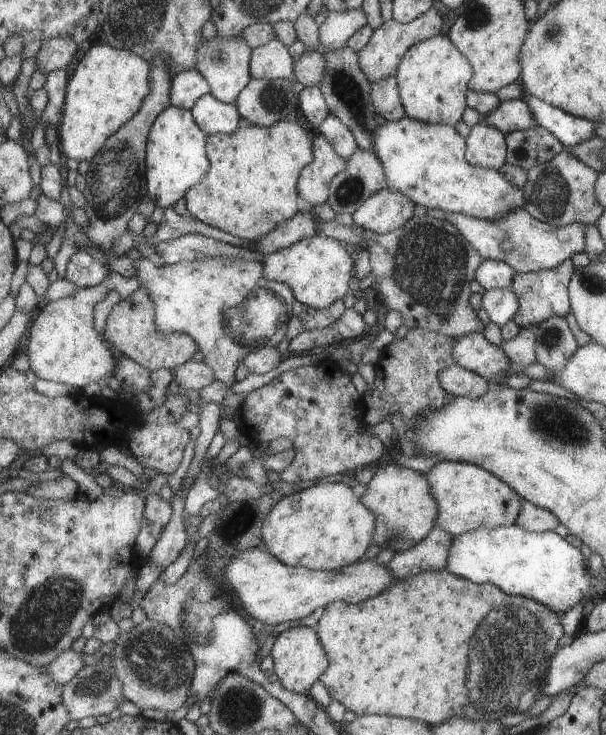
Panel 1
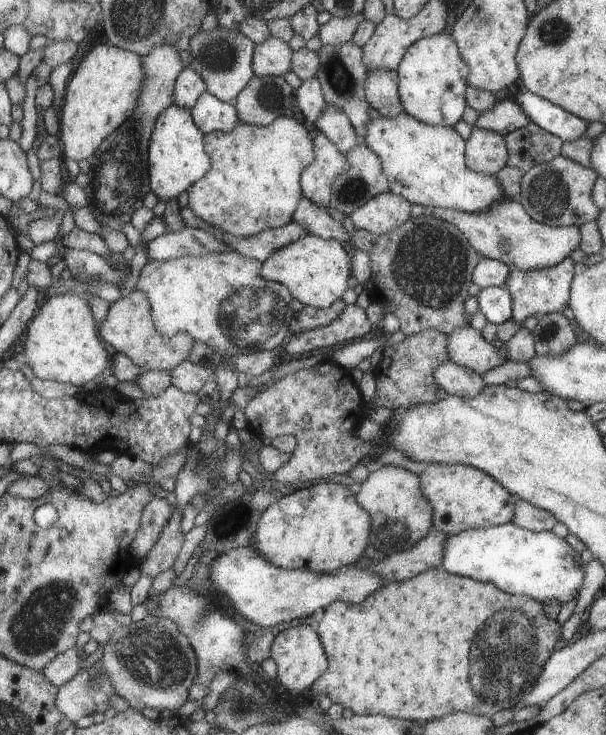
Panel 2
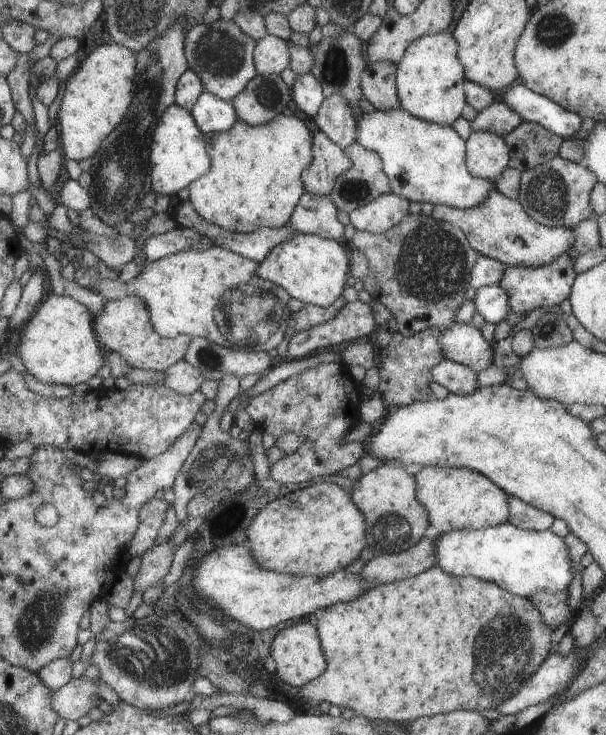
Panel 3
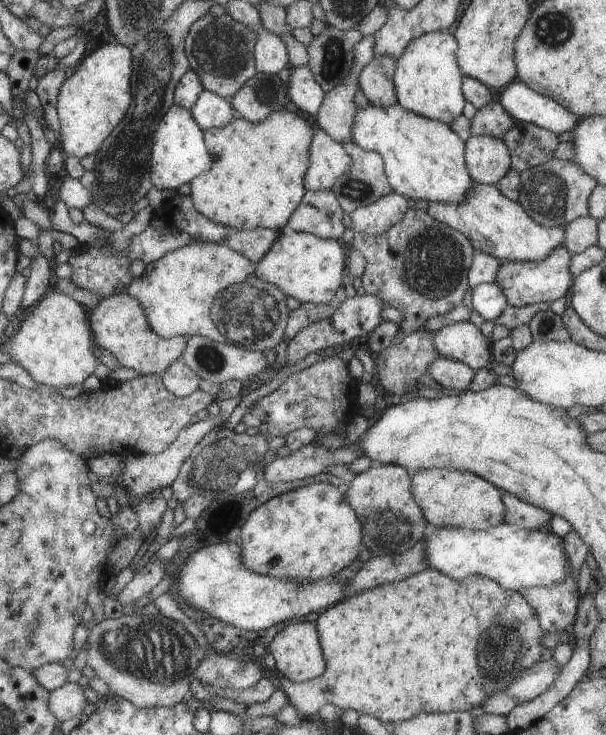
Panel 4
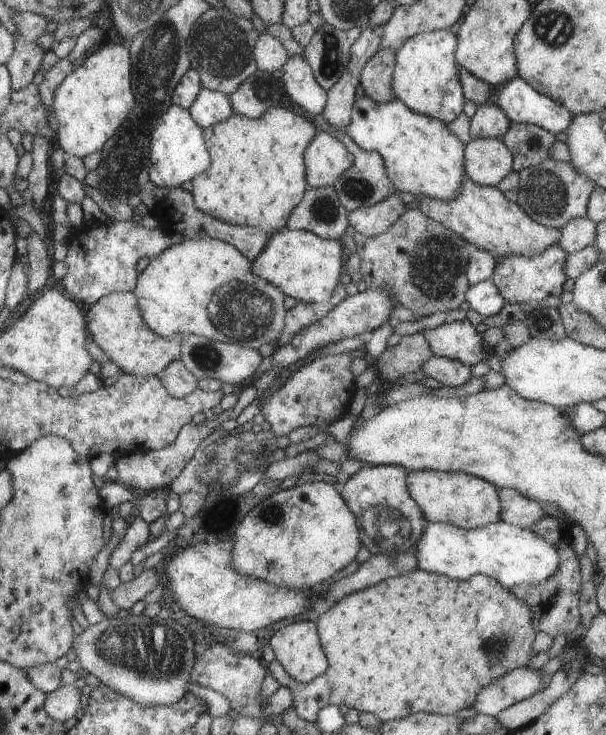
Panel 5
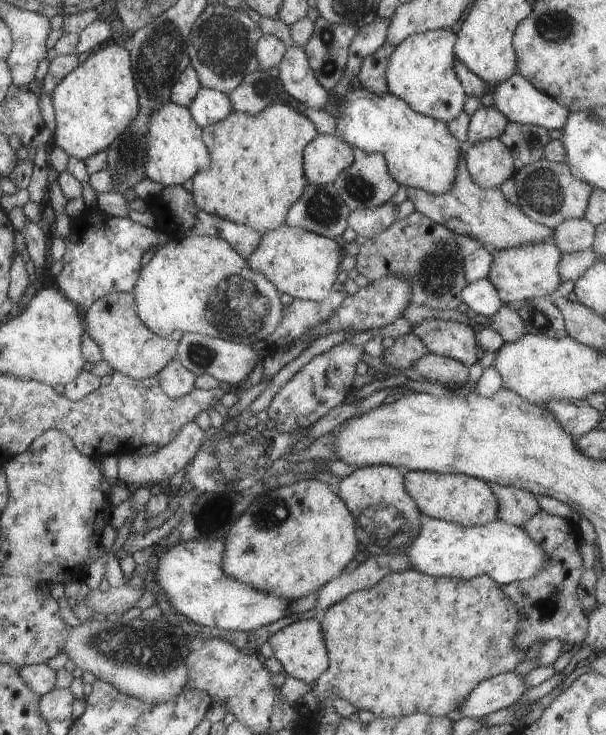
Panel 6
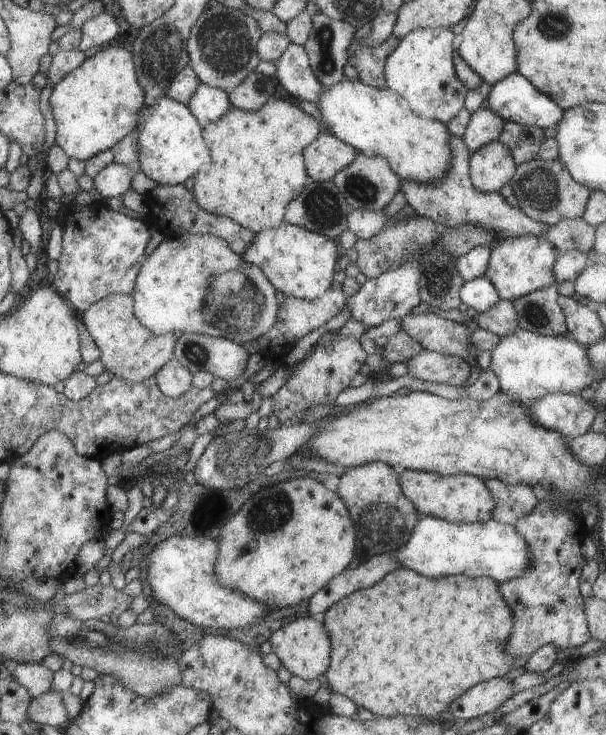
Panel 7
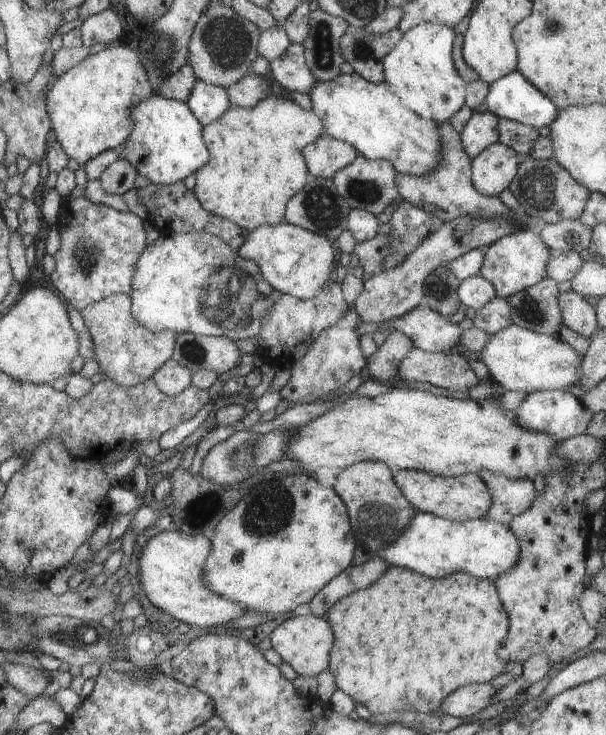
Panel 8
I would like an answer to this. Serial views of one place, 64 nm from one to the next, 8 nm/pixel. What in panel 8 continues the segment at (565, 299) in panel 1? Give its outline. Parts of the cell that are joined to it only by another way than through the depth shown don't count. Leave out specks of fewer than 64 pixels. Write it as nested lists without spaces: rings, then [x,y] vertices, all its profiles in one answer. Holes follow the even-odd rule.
[[[519,229],[510,235],[502,236],[485,248],[486,256],[479,275],[494,286],[497,296],[513,297],[522,290],[530,289],[546,277],[546,269],[553,252],[543,244],[539,234],[531,230]]]

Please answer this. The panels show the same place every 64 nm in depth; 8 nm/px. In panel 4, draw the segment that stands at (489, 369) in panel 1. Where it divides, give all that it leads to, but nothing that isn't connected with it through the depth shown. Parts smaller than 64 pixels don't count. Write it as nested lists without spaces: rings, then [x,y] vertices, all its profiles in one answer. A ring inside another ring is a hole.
[[[469,321],[444,325],[434,331],[434,346],[439,357],[462,362],[473,370],[490,366],[491,343]]]

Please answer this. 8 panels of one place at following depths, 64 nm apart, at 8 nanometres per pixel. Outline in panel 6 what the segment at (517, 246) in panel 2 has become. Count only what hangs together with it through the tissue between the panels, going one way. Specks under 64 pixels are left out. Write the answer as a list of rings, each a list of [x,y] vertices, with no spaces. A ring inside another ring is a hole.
[[[462,144],[462,158],[458,164],[458,176],[454,182],[454,188],[447,190],[447,194],[429,194],[416,188],[405,188],[407,200],[411,200],[414,210],[426,215],[433,222],[447,227],[455,234],[467,236],[471,240],[479,242],[494,252],[515,248],[515,246],[527,246],[527,244],[549,243],[554,236],[554,230],[539,223],[534,223],[516,205],[509,203],[500,190],[489,190],[479,187],[471,178],[467,170],[464,155],[465,146]]]

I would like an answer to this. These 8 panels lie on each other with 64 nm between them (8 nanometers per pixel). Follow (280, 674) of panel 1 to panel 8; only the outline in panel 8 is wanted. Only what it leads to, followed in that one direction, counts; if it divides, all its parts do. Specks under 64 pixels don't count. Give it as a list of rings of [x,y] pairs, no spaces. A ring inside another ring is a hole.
[[[311,613],[305,616],[290,614],[284,617],[279,626],[273,628],[268,635],[273,649],[287,666],[301,676],[317,676],[329,665],[330,649],[334,644],[334,633],[330,623],[324,617],[316,617]]]

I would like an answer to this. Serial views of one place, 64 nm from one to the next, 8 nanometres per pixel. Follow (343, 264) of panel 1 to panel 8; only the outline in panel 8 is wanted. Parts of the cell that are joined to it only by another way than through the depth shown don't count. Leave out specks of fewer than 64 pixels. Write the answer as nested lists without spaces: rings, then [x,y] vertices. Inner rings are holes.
[[[284,220],[275,226],[262,224],[258,229],[250,230],[245,242],[239,246],[236,253],[258,263],[263,278],[275,287],[275,290],[279,290],[283,295],[288,294],[305,300],[315,298],[322,292],[335,258],[333,248],[325,240],[325,236],[289,224]]]

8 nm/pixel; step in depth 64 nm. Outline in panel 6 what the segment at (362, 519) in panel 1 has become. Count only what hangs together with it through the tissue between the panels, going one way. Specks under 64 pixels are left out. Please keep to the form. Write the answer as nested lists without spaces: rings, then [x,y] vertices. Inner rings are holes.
[[[315,479],[299,480],[257,496],[224,538],[224,573],[255,586],[255,590],[291,601],[337,577],[357,550],[357,523],[346,503],[327,485]]]

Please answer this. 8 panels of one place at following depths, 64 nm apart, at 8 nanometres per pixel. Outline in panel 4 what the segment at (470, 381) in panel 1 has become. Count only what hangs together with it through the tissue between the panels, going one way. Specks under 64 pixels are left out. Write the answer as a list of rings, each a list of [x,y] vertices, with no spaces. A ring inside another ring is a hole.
[[[443,357],[435,358],[433,365],[427,369],[427,375],[445,389],[465,392],[469,380],[473,378],[473,369],[466,364]]]

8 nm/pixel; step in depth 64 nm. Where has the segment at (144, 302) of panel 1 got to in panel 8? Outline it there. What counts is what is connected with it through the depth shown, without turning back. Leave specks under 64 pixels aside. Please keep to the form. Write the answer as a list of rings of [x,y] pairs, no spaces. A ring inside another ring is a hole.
[[[115,293],[79,311],[91,336],[98,372],[111,382],[117,382],[119,386],[133,386],[151,377],[155,370],[173,356],[174,340],[177,336],[171,330],[158,333],[147,330],[134,318],[130,306],[130,295]]]

